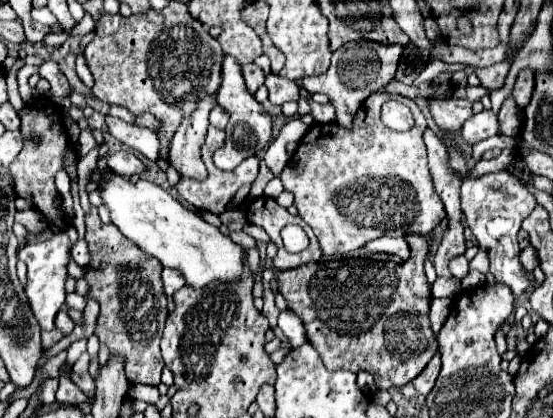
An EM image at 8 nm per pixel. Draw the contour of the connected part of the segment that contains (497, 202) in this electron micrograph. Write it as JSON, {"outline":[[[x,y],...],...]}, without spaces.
{"outline":[[[498,171],[498,173],[488,173],[484,177],[478,177],[474,181],[464,181],[462,183],[462,213],[466,217],[466,225],[472,229],[478,249],[488,253],[490,259],[490,273],[498,283],[504,283],[512,289],[514,297],[520,299],[532,285],[528,279],[522,263],[518,261],[518,239],[516,233],[520,229],[520,223],[524,217],[530,215],[530,211],[536,207],[534,195],[528,191],[524,181],[510,173],[510,171]]]}

